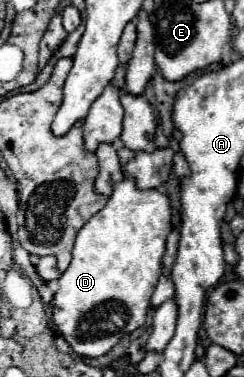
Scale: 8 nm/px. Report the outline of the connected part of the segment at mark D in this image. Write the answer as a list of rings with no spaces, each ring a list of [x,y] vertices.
[[[125,177],[115,185],[109,203],[95,213],[79,231],[73,261],[59,279],[59,289],[53,299],[53,323],[71,349],[81,357],[105,355],[113,345],[139,329],[149,311],[149,299],[161,277],[161,257],[165,253],[165,239],[171,233],[171,199],[161,189],[141,191],[133,179]]]

